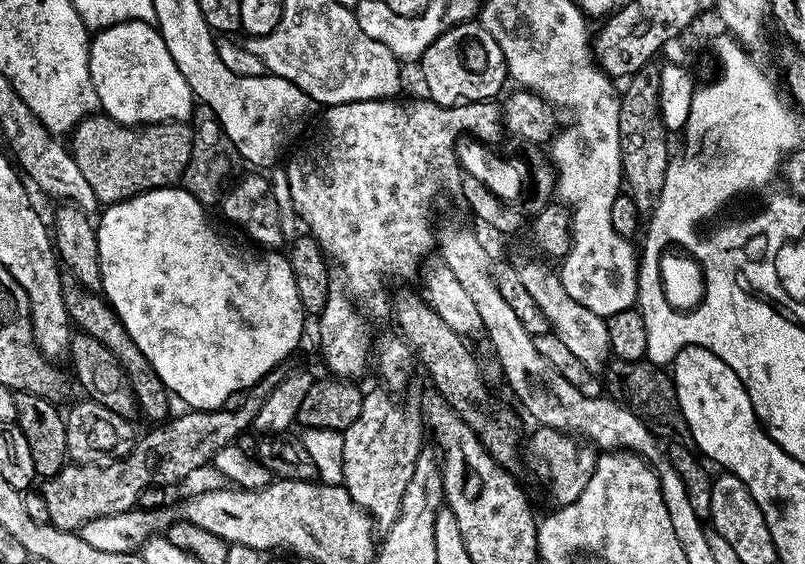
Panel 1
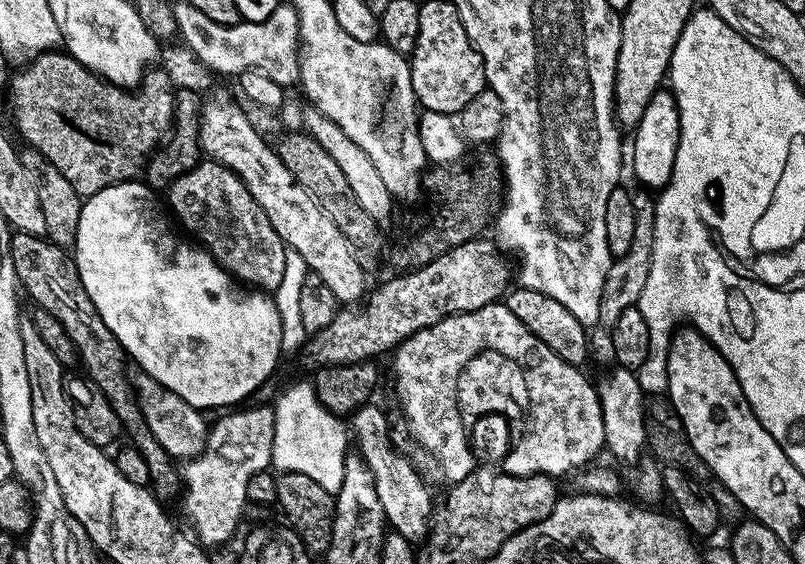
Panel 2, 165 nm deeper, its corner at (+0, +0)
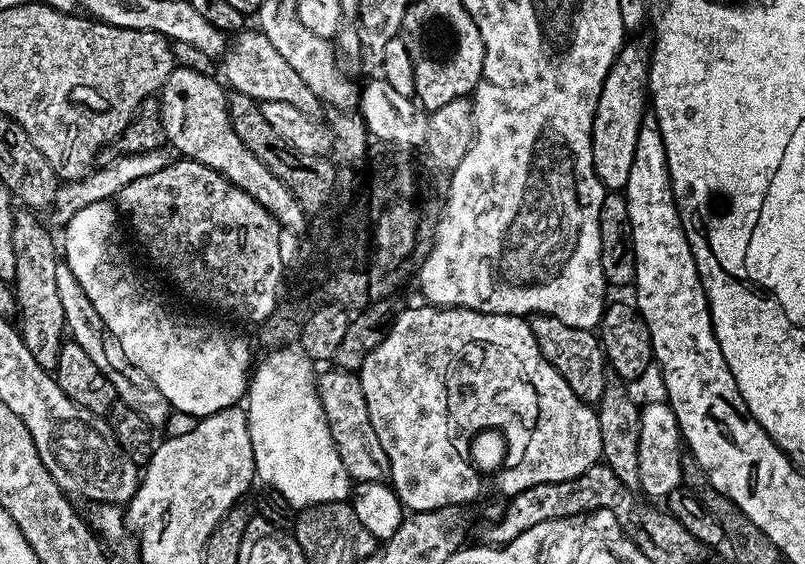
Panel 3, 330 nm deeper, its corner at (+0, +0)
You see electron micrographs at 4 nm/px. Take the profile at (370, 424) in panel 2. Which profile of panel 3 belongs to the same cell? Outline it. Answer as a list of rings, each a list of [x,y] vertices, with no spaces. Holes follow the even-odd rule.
[[[335,366],[329,369],[316,376],[316,393],[348,475],[356,482],[383,481],[388,476],[386,450],[382,450],[382,442],[378,442],[378,434],[374,434],[374,426],[370,426],[370,410],[366,410],[366,394],[362,394],[359,375]]]

